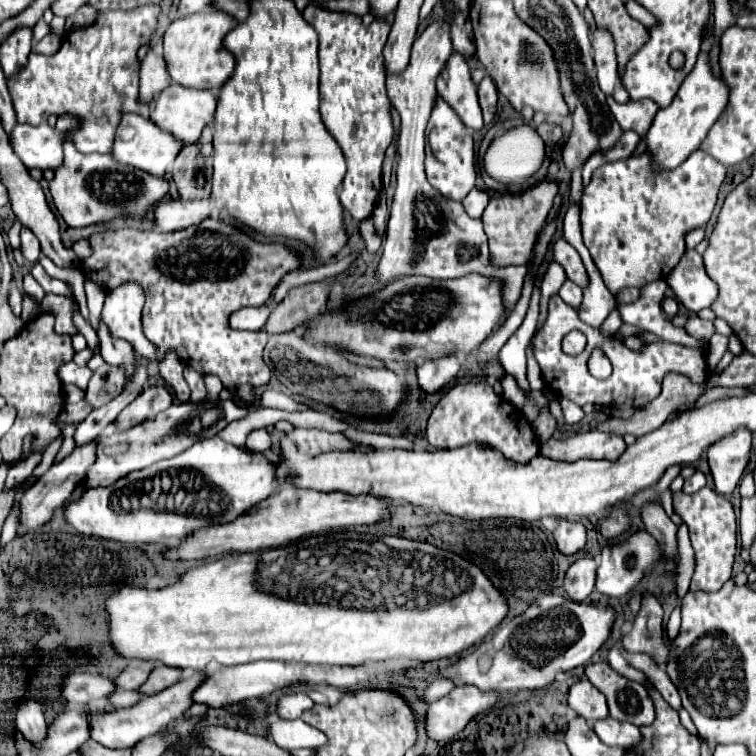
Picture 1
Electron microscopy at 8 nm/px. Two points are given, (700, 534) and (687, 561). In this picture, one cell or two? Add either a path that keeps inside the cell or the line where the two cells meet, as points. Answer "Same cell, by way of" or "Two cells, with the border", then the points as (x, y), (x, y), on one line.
Two cells, with the border (683, 522), (689, 527), (689, 535), (693, 551), (695, 551), (695, 573), (693, 573), (693, 578), (691, 579), (690, 590)

